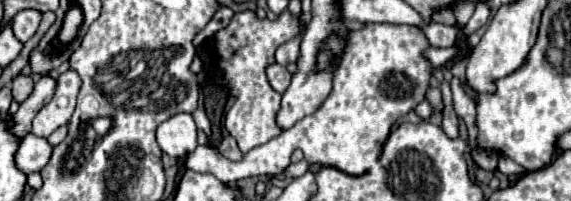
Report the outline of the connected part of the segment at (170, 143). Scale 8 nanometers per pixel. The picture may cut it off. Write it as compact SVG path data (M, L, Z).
M176 114L158 126L156 140L168 156L184 158L198 146L198 128L190 114Z

